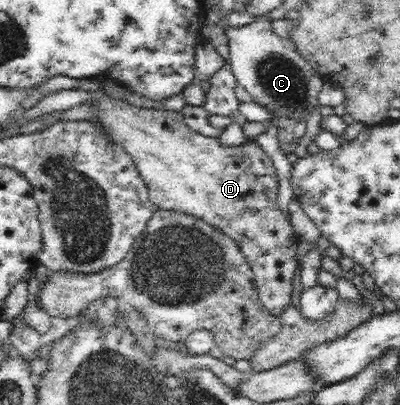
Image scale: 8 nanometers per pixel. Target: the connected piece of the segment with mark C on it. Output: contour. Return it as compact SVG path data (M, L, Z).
M258 17L253 23L236 28L228 26L225 19L221 23L229 40L227 62L233 75L250 93L253 102L265 108L271 119L288 119L297 124L302 120L307 121L318 107L321 107L319 94L327 80L322 78L284 38L272 32L271 21Z

